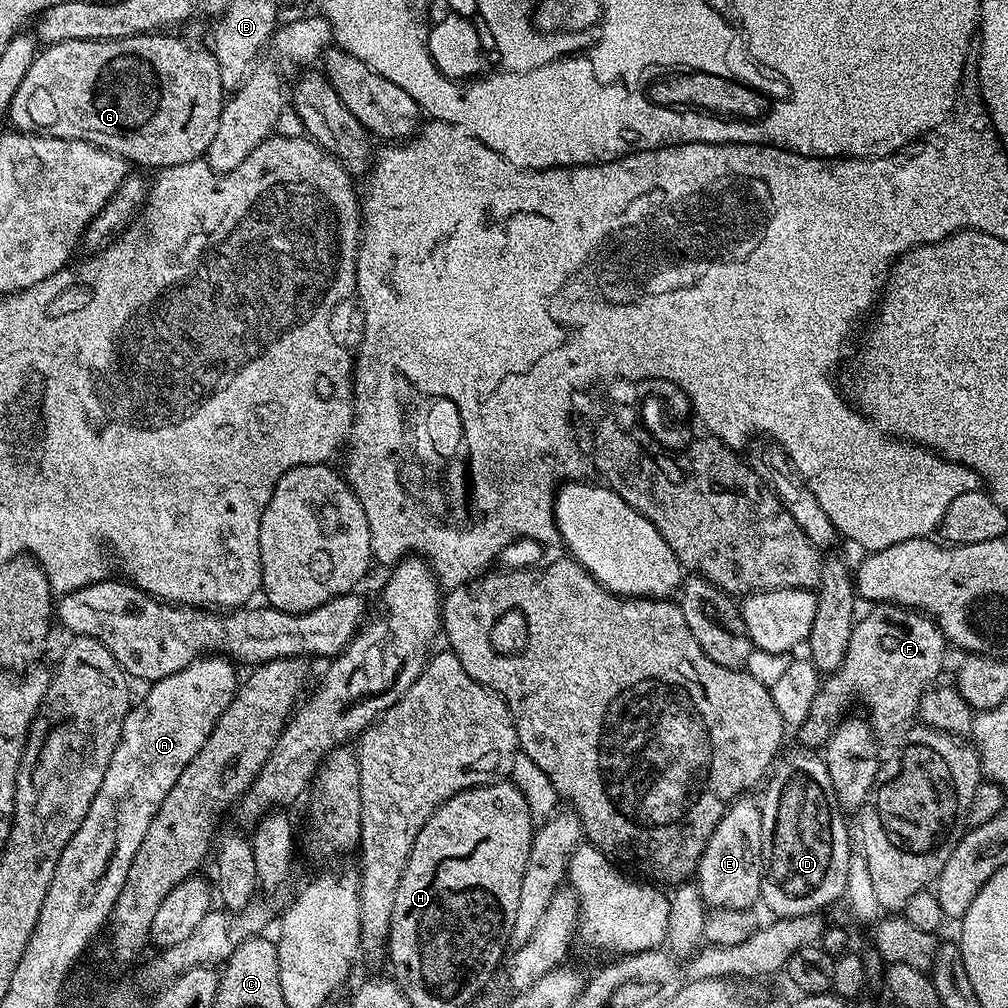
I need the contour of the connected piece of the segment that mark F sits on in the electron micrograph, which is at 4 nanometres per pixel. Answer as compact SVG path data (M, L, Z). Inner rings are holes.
M877 603L873 608L876 609L873 610L872 616L861 615L852 625L850 646L842 666L838 666L838 670L831 673L819 685L817 696L810 706L808 720L799 725L798 732L808 744L817 744L817 746L827 744L828 739L832 737L832 729L845 719L847 712L844 711L855 700L861 700L868 707L866 716L873 729L889 728L892 734L899 733L909 723L907 720L911 716L913 719L919 713L920 699L937 683L936 675L940 676L943 673L942 656L946 641L942 630L932 621L931 616L925 616L914 608L901 608L898 604Z

